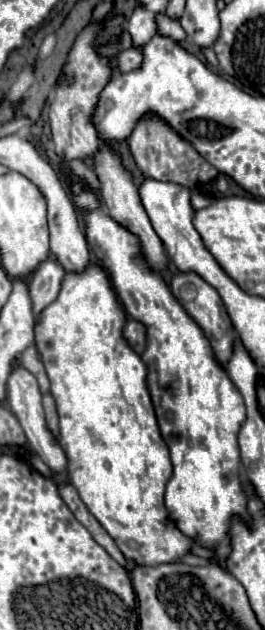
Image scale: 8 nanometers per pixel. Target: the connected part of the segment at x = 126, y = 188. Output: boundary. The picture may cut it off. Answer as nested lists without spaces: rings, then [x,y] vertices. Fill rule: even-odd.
[[[102,144],[96,152],[96,156],[92,156],[94,160],[94,172],[100,180],[100,196],[108,208],[108,214],[120,222],[124,228],[128,228],[130,232],[134,232],[140,242],[142,242],[142,252],[148,260],[148,264],[152,266],[152,270],[160,272],[164,270],[166,266],[166,250],[164,250],[164,244],[162,240],[156,236],[154,228],[152,228],[152,222],[148,220],[148,214],[144,212],[144,206],[142,206],[142,200],[140,200],[140,194],[138,194],[138,186],[134,184],[132,180],[132,174],[126,170],[126,166],[122,164],[122,156],[118,152],[114,152],[108,144]]]

